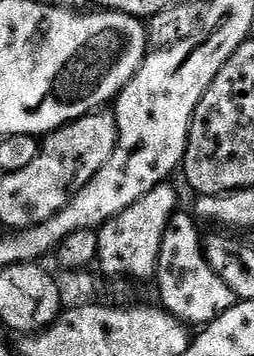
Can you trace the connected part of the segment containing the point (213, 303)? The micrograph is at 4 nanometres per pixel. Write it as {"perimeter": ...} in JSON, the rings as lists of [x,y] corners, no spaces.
{"perimeter":[[[175,212],[164,231],[153,280],[158,281],[161,308],[187,327],[205,327],[224,315],[224,311],[231,309],[236,304],[236,298],[232,287],[228,287],[228,283],[224,283],[224,279],[220,279],[220,275],[212,271],[204,255],[203,234],[198,233],[199,222],[189,212],[182,212]]]}

